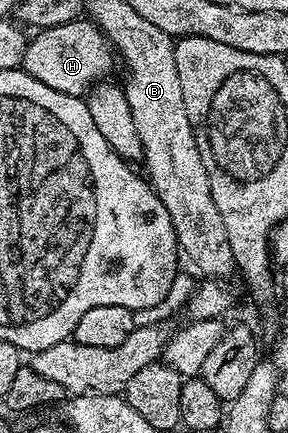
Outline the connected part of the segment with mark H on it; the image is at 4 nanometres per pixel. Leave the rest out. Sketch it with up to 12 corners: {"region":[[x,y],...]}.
{"region":[[98,25],[39,31],[24,58],[52,90],[79,97],[111,77]]}

